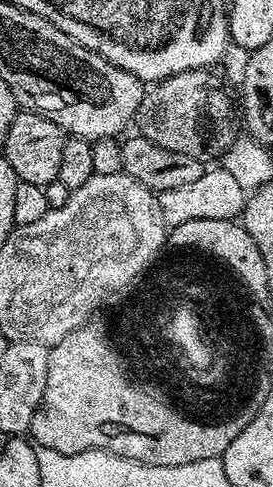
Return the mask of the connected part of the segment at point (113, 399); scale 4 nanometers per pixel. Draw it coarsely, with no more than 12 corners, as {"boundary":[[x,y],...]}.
{"boundary":[[102,331],[53,344],[28,435],[157,467],[221,457],[201,428],[126,384]]}

